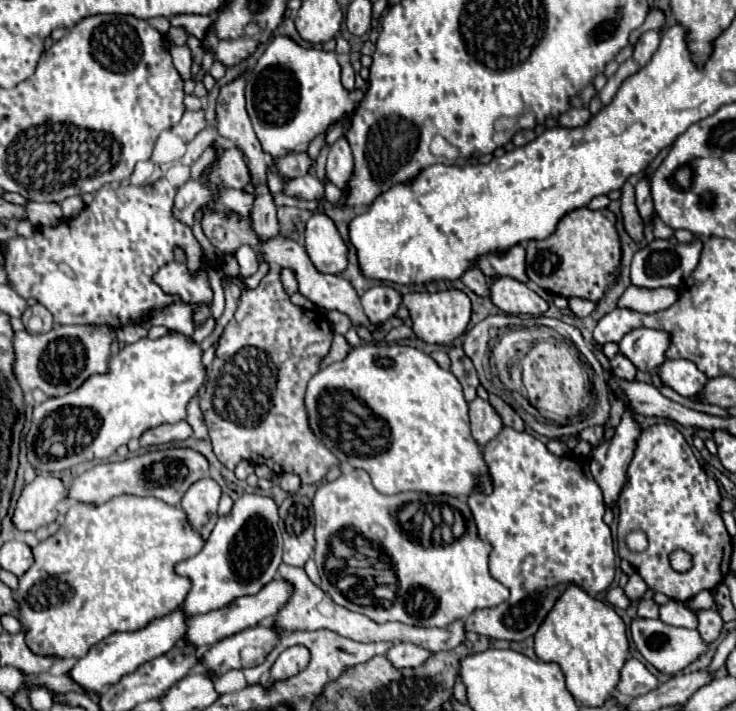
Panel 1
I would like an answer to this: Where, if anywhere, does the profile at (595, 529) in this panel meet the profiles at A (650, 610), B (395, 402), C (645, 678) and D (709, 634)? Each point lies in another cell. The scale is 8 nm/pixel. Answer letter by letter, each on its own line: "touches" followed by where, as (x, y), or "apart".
A: apart
B: touches (489, 475)
C: apart
D: apart

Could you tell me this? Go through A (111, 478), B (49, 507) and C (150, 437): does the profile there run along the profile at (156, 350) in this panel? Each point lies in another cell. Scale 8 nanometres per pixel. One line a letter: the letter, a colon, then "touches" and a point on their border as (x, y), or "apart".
A: touches (102, 461)
B: touches (46, 473)
C: touches (159, 425)

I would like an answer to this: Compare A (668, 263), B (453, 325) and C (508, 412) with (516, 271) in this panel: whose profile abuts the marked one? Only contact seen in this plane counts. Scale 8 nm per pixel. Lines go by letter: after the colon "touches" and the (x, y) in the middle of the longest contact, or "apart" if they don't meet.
A: apart
B: apart
C: apart

